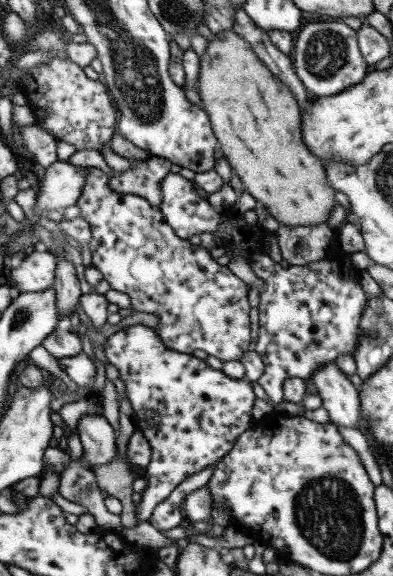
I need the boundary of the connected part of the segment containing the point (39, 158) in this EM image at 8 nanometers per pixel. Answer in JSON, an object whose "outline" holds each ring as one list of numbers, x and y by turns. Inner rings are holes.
{"outline":[[35,124,30,127,18,127,18,133,24,147,28,148,40,166,50,168,59,159,56,151,57,140]]}

